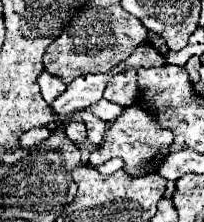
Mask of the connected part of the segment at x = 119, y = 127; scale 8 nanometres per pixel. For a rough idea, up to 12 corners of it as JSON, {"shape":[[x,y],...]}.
{"shape":[[132,105],[90,153],[124,159],[134,177],[158,171],[174,137]]}

